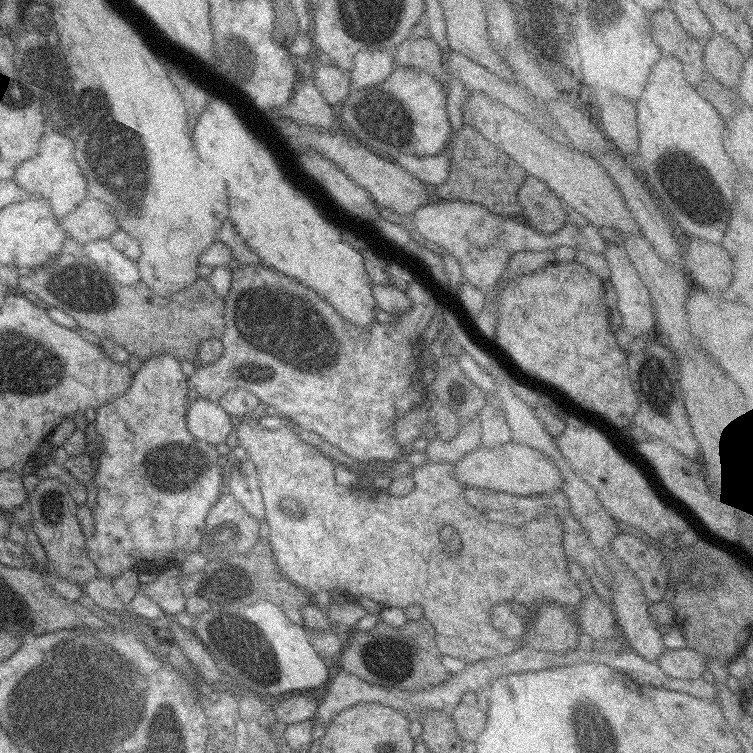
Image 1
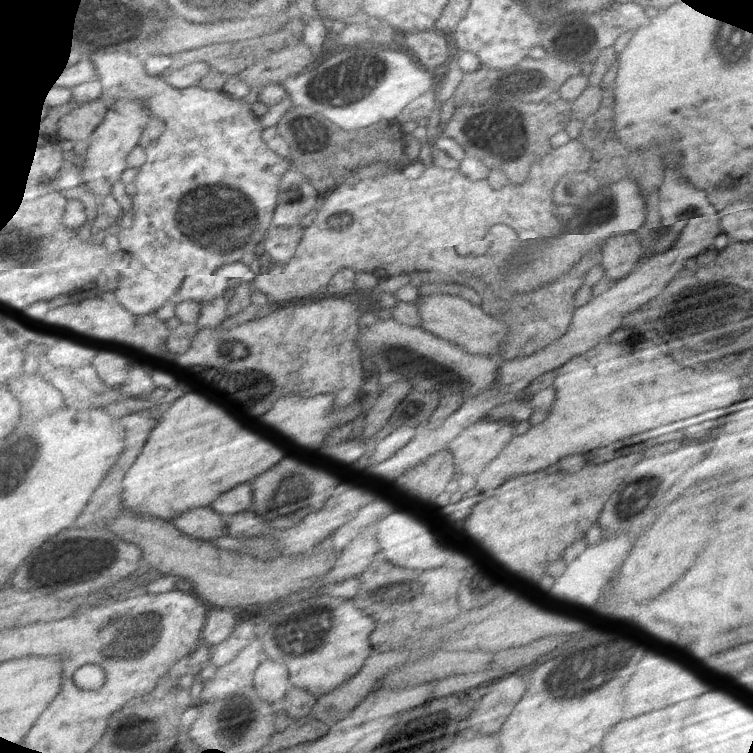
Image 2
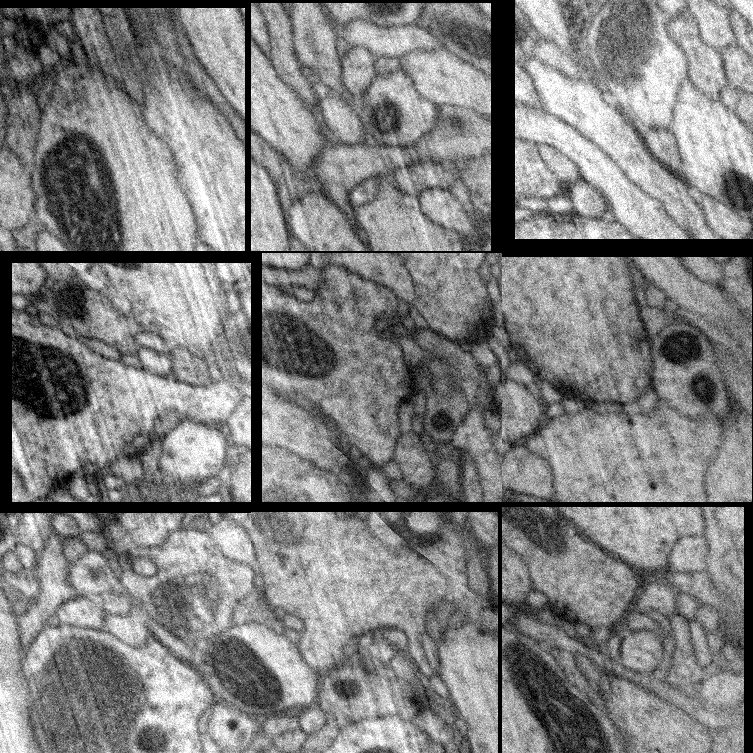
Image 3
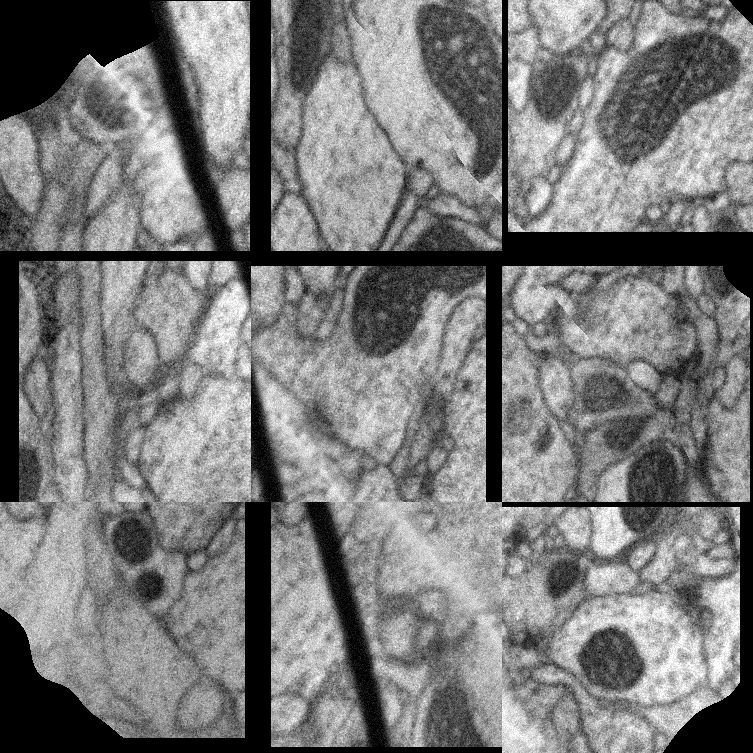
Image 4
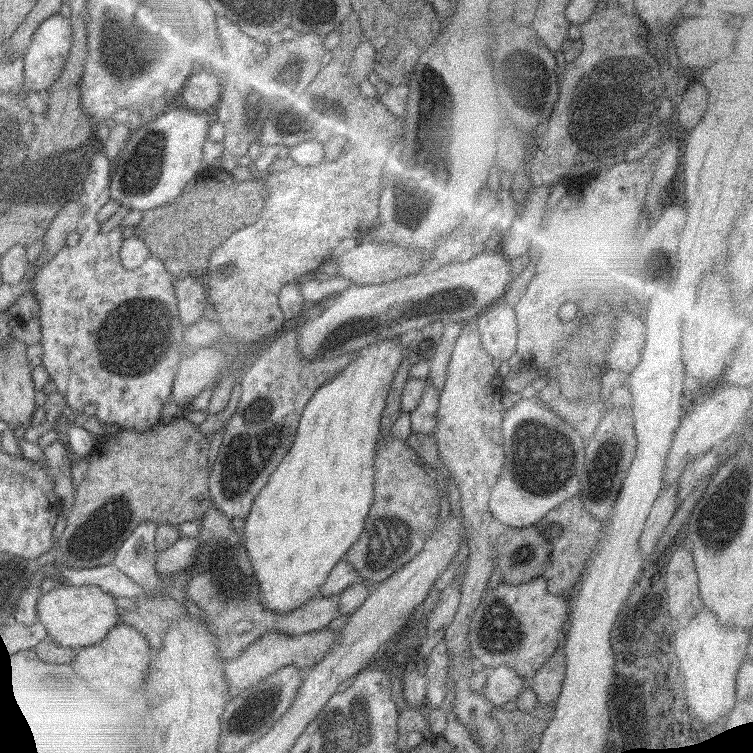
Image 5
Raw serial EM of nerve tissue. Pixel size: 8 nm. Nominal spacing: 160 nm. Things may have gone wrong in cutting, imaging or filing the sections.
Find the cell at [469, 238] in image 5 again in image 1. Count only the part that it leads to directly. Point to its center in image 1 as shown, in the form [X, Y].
[364, 543]

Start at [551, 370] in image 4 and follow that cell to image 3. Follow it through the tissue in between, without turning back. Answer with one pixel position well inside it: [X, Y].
[236, 544]

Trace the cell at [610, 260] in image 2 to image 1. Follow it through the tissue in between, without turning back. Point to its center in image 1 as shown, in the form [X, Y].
[597, 619]

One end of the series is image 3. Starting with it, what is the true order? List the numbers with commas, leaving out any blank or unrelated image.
3, 4, 1, 2, 5

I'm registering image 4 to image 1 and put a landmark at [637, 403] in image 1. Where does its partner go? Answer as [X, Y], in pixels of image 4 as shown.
[174, 550]

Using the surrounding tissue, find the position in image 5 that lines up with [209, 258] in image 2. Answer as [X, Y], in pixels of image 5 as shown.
[150, 376]

